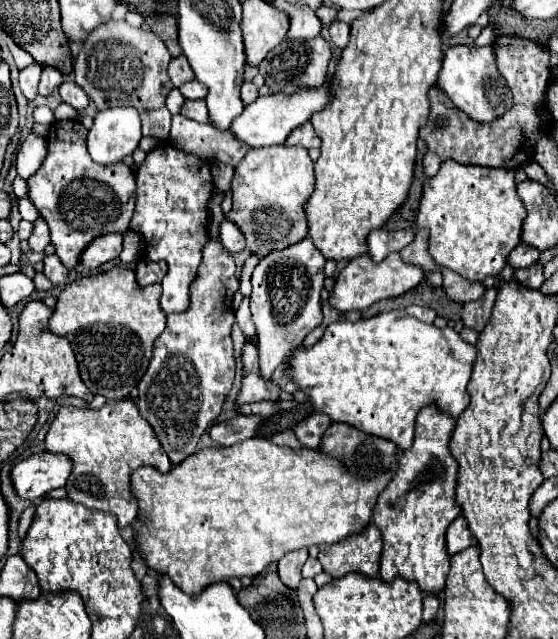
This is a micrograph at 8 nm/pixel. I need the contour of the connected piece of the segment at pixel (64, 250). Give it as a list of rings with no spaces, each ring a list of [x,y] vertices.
[[[55,121],[49,127],[47,135],[47,157],[43,165],[37,169],[35,175],[27,179],[29,187],[29,199],[37,207],[39,215],[47,221],[51,231],[51,245],[55,247],[55,255],[61,259],[69,271],[73,271],[79,265],[81,253],[85,247],[95,241],[99,235],[109,233],[125,233],[129,229],[129,221],[135,209],[135,173],[123,165],[99,165],[95,163],[85,147],[87,129],[79,121]]]

